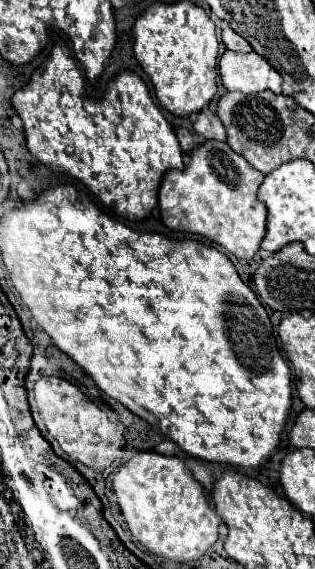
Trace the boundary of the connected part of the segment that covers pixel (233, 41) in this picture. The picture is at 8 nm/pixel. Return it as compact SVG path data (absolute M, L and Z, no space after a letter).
M224 27L224 29L222 29L222 41L224 41L226 49L232 49L232 51L242 51L242 53L252 51L250 43L248 43L246 39L242 39L242 37L240 37L234 29L230 29L230 27Z

